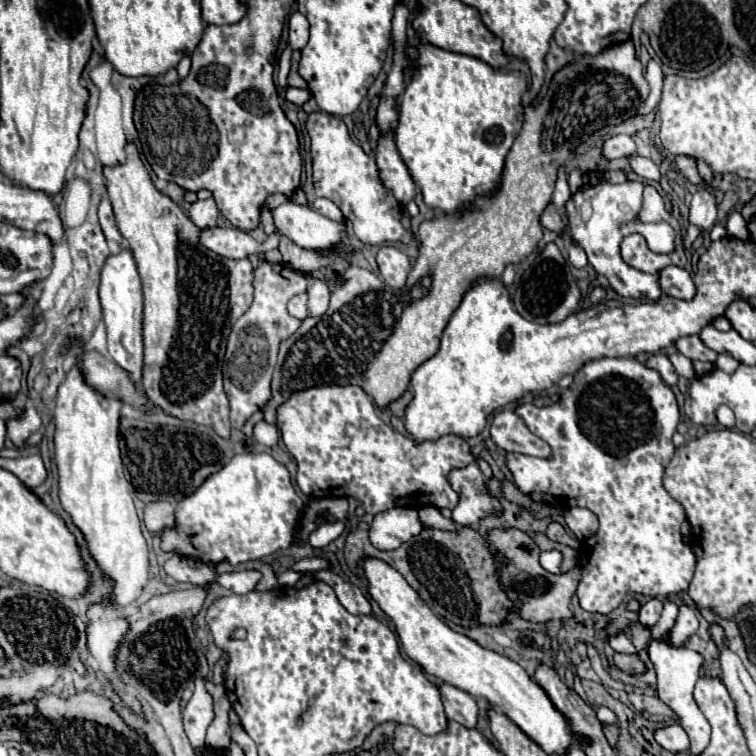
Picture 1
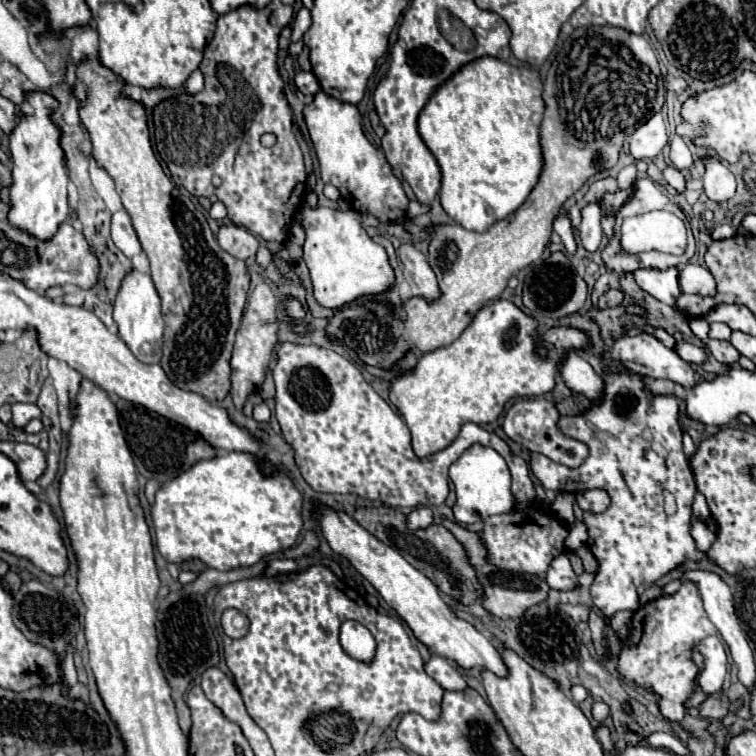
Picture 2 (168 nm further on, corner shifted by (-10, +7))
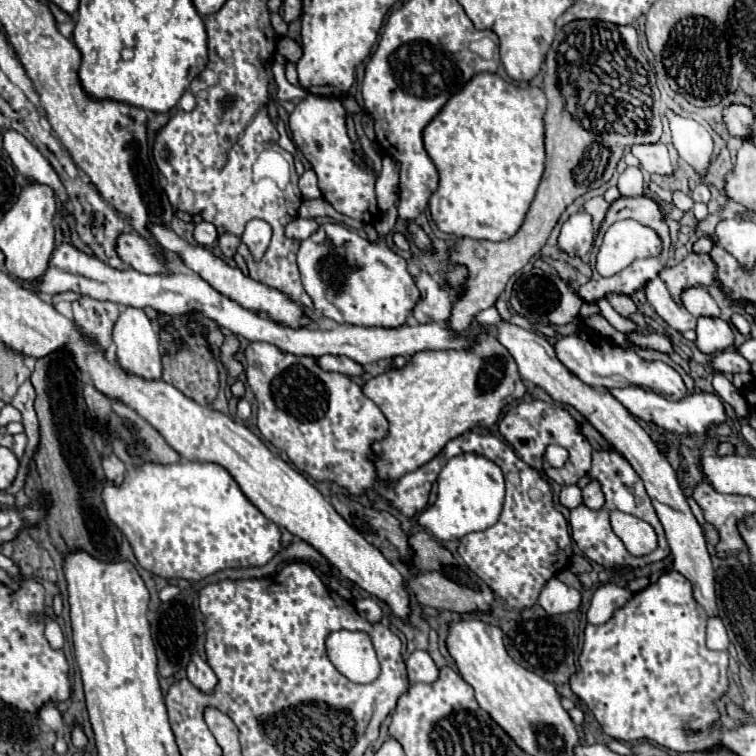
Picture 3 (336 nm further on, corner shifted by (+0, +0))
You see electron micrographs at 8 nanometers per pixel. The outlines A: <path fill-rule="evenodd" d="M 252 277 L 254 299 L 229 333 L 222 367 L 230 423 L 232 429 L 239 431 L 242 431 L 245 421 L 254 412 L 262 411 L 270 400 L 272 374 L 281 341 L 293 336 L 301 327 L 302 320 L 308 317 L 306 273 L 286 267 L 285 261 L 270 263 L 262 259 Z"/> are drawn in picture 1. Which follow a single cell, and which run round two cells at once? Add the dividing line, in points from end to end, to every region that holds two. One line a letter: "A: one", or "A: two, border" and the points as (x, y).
A: two, border (305, 292), (297, 293), (287, 303), (287, 310), (301, 321)

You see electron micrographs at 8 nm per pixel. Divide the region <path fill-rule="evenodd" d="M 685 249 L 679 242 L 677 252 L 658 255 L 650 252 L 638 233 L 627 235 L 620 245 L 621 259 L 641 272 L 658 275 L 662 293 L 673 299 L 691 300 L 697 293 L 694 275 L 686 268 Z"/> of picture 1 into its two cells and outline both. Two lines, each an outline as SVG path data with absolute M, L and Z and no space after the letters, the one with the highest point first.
M638 233L625 236L620 245L621 259L626 264L641 272L654 275L658 275L671 265L686 268L685 262L688 262L688 258L685 258L685 252L681 242L677 246L677 252L670 252L669 255L650 252L644 239Z
M667 266L658 273L662 293L673 299L691 300L697 293L694 275L689 268Z

